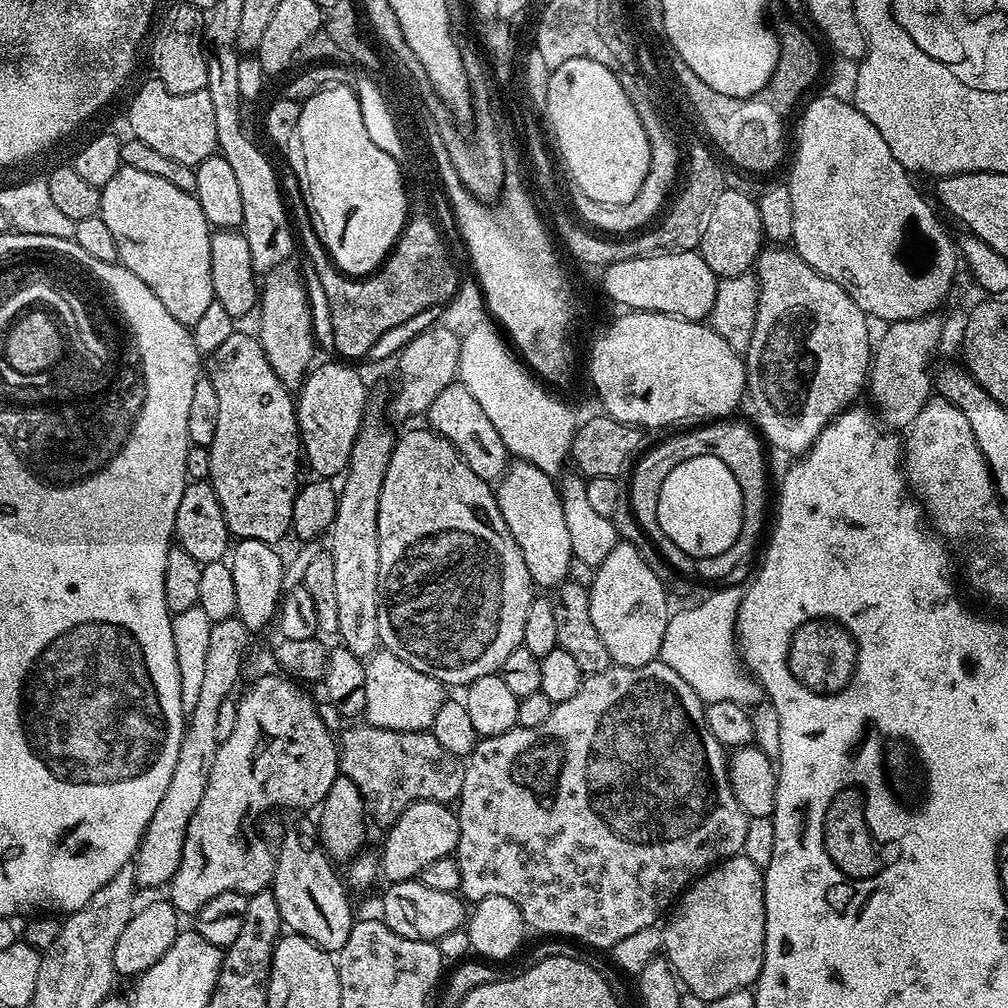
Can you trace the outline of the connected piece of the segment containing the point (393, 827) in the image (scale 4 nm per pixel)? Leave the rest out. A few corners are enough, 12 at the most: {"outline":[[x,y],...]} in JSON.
{"outline":[[419,800],[387,829],[378,868],[414,880],[452,856],[458,818]]}

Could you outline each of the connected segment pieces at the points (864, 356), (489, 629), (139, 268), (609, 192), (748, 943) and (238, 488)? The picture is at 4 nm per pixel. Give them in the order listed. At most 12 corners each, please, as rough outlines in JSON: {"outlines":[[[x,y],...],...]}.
{"outlines":[[[765,247],[746,396],[799,458],[872,362],[856,300]],[[427,426],[378,498],[380,643],[497,675],[534,585],[493,485]],[[120,167],[99,216],[178,322],[214,302],[195,195]],[[551,69],[546,124],[579,192],[632,201],[651,146],[613,69]],[[741,854],[693,880],[663,955],[701,1002],[751,989],[764,873]],[[240,330],[207,357],[208,480],[228,531],[289,535],[293,393]]]}

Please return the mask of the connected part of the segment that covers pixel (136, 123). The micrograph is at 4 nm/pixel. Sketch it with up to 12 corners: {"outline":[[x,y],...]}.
{"outline":[[149,78],[128,108],[135,139],[195,166],[217,151],[207,88]]}

